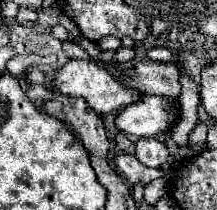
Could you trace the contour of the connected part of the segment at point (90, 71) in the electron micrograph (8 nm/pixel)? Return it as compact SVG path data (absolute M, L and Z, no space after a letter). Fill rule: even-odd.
M76 58L68 60L58 72L54 72L54 80L52 82L54 82L54 86L58 88L60 94L84 98L96 114L112 114L112 112L118 112L124 106L128 106L130 102L136 102L140 98L140 94L136 90L124 88L120 82L116 82L112 78L112 74L108 74L106 70L102 70L100 66L96 66L90 60L76 60Z

